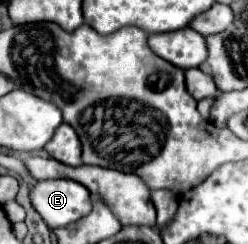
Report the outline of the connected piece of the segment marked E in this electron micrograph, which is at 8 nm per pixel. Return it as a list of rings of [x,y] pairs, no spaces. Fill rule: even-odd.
[[[41,180],[31,190],[33,208],[47,226],[61,228],[77,222],[91,212],[91,194],[73,180]]]

